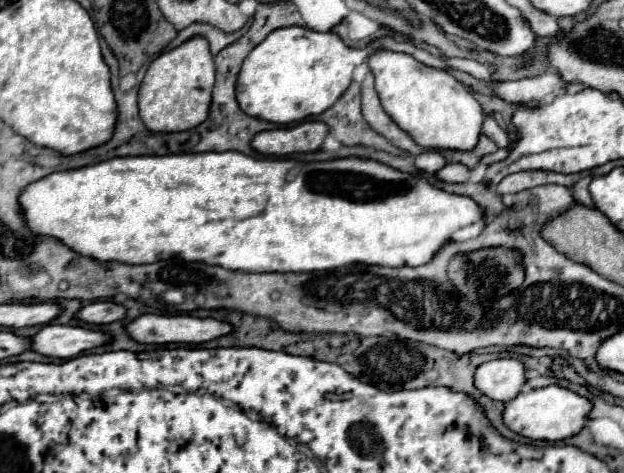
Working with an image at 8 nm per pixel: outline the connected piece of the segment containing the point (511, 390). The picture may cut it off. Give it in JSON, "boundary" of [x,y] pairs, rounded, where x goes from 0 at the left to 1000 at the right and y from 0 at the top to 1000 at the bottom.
{"boundary":[[[792,759],[760,789],[760,818],[792,848],[817,848],[843,810],[843,780],[830,759]]]}

